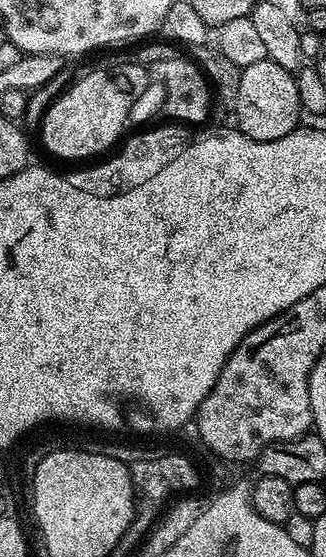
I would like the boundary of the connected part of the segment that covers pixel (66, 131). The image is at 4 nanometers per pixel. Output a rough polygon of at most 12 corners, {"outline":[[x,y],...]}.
{"outline":[[142,65],[94,69],[42,117],[42,145],[82,163],[119,144],[151,83]]}

